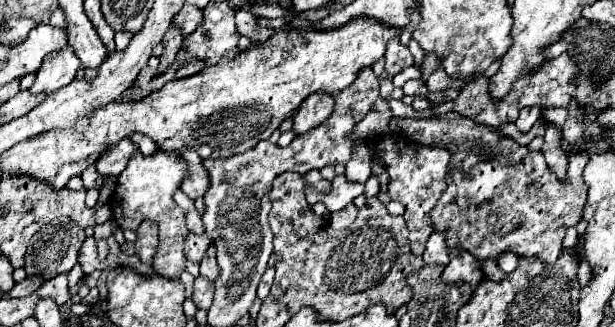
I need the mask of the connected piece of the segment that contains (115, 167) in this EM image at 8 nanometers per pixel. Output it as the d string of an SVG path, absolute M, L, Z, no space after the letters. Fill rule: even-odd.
M125 138L117 146L113 146L111 150L105 150L101 154L101 158L97 160L95 168L103 176L119 176L123 172L123 168L127 166L127 162L129 162L129 158L131 158L131 154L135 150L137 150L137 144L131 142L129 138Z

